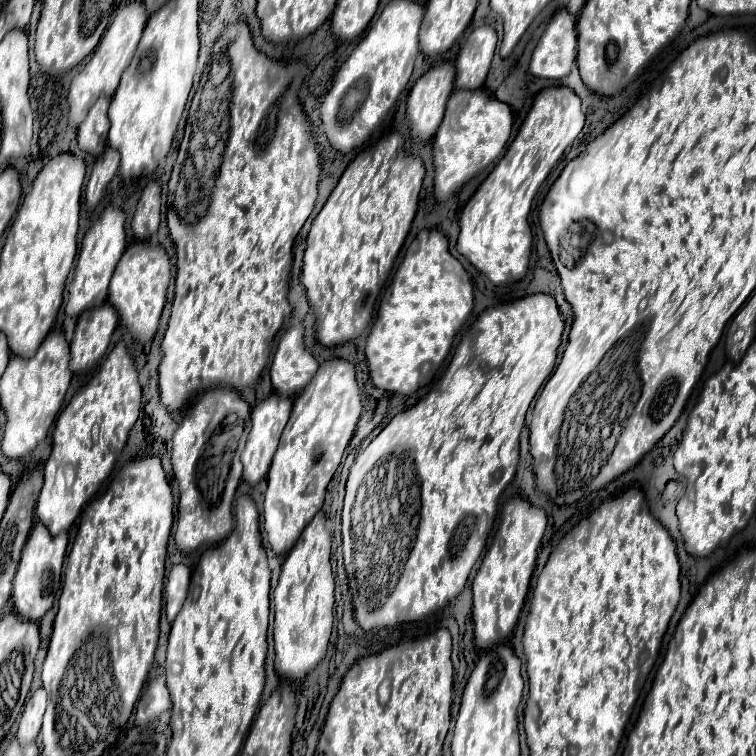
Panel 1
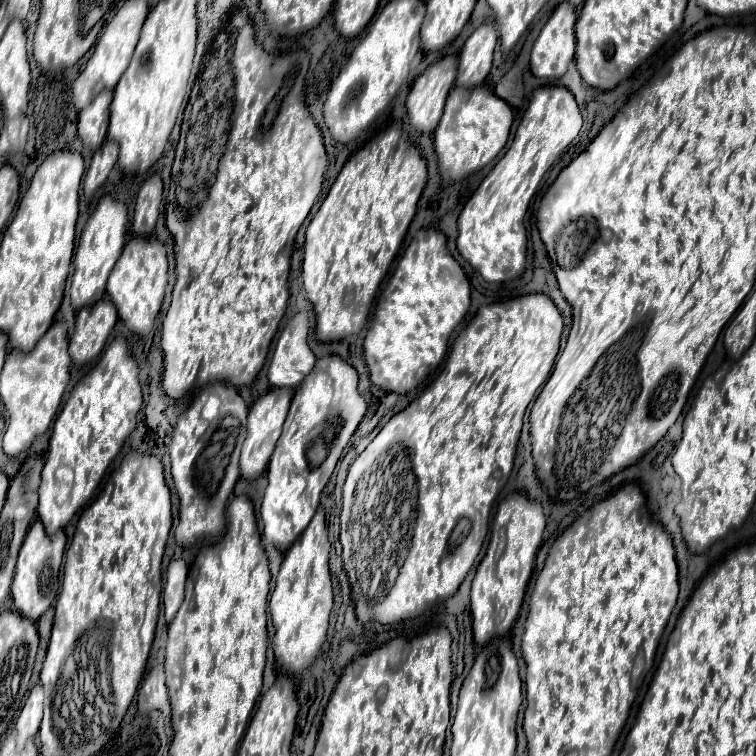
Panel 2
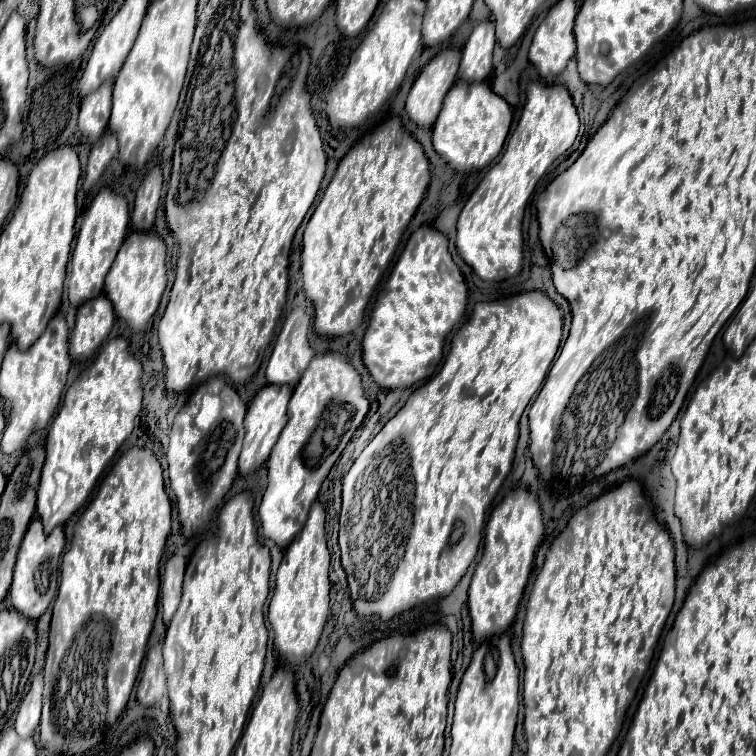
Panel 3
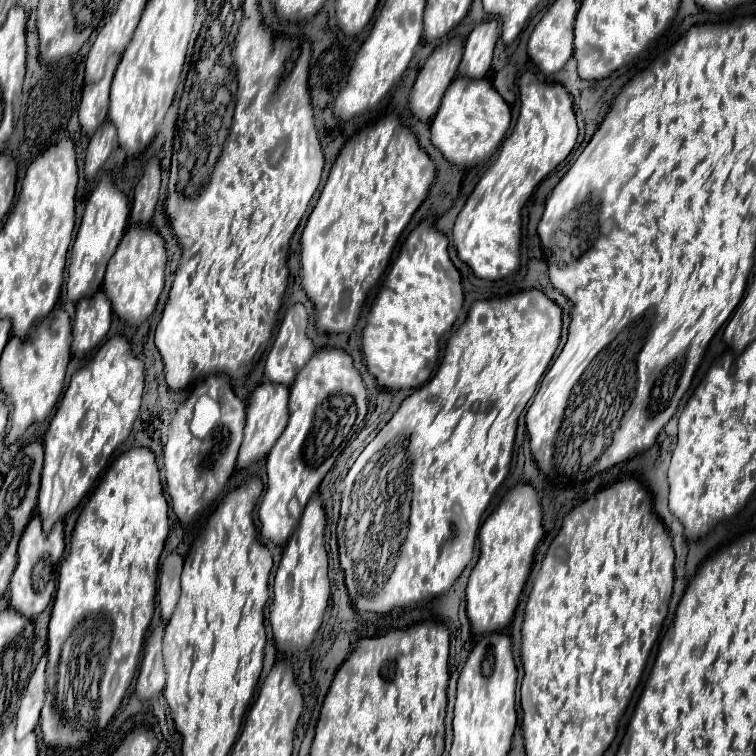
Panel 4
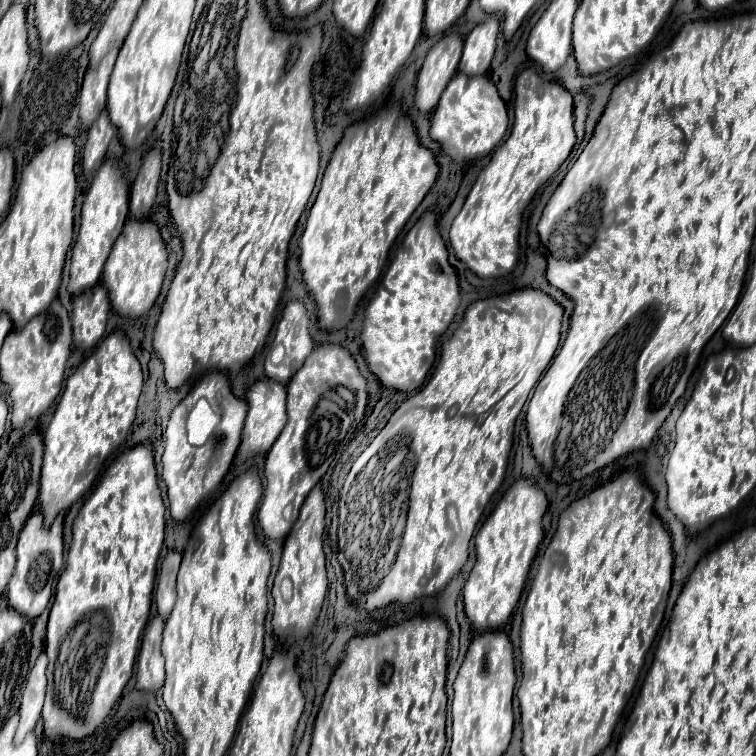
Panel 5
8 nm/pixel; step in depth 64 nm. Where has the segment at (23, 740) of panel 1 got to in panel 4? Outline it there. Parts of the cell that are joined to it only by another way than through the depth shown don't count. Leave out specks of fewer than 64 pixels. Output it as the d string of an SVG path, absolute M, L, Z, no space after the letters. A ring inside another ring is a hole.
M46 656L40 658L34 674L30 676L30 682L24 690L24 696L22 696L18 714L16 714L16 732L20 732L20 736L26 736L38 724L40 710L44 704L44 690L46 690L44 668L46 668Z

